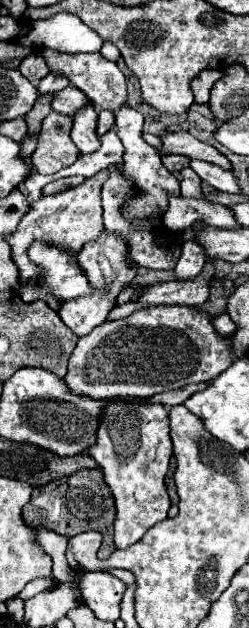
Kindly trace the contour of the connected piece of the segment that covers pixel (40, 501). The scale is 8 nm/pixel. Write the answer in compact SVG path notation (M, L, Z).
M83 469L63 479L51 481L43 487L35 487L31 493L31 501L23 507L23 521L29 527L43 527L47 531L55 531L65 537L73 537L83 531L99 531L103 535L99 559L107 559L115 551L113 517L115 517L115 501L103 481L101 469Z

